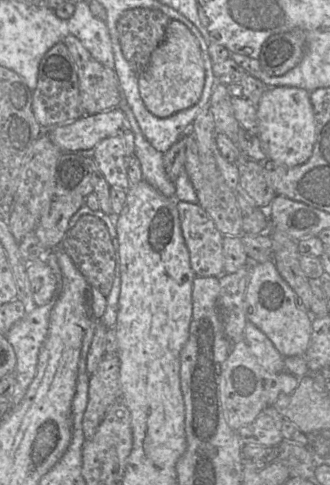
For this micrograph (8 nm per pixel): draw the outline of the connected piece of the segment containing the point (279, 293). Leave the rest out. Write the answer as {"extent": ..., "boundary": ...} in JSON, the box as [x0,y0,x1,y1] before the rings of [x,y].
{"extent":[245,260,314,358],"boundary":[[[272,260],[251,266],[245,296],[245,315],[247,322],[260,329],[284,358],[304,355],[307,351],[314,317],[300,304]]]}

